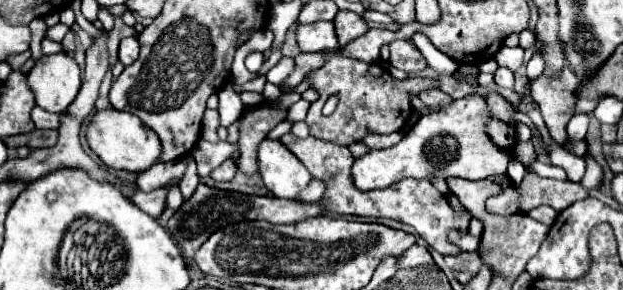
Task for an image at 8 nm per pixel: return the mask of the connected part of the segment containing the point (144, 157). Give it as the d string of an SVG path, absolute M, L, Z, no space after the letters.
M115 109L95 113L95 117L87 129L87 141L89 141L89 147L99 155L99 159L107 167L125 169L125 171L133 171L133 173L147 171L151 165L159 163L161 153L163 153L163 145L155 131L151 131L147 125L143 127L143 123L135 115L121 113Z

